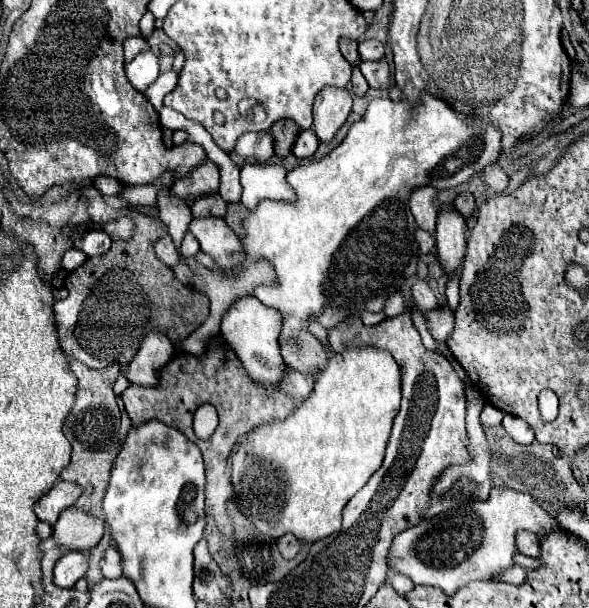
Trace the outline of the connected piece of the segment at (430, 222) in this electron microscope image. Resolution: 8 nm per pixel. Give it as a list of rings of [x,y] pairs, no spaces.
[[[433,187],[413,189],[413,193],[409,197],[409,207],[411,207],[411,213],[417,221],[417,227],[425,229],[429,233],[435,233],[437,215],[439,215],[439,209],[441,209],[437,189],[433,189]]]

